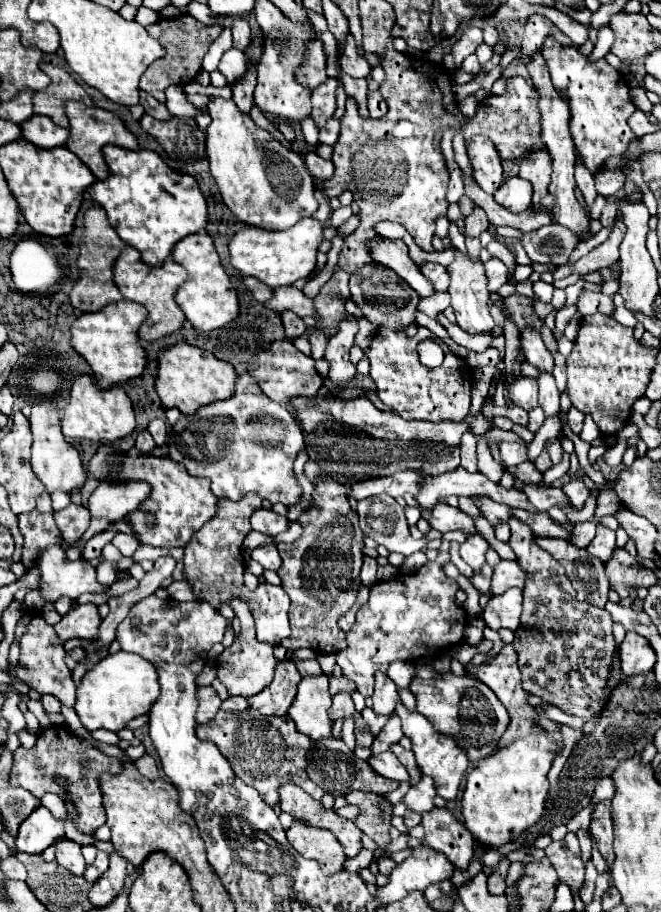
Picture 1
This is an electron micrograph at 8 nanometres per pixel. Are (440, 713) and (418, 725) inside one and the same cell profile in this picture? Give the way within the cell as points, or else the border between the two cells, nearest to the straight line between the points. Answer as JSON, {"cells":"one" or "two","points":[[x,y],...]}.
{"cells":"two","points":[[416,710],[429,719],[437,733],[453,739],[463,749],[464,754],[467,754],[471,765]]}

